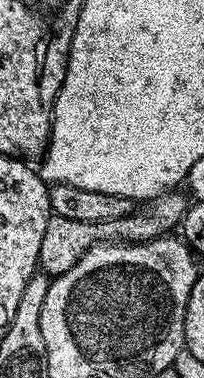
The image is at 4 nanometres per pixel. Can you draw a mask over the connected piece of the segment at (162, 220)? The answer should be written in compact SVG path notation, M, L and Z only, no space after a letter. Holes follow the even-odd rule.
M176 190L166 191L164 195L157 196L155 206L157 211L149 211L146 215L130 213L118 219L107 219L99 223L87 221L71 221L71 217L53 215L47 225L47 233L43 233L43 245L39 245L38 268L46 271L49 277L56 277L67 273L80 261L89 248L94 246L95 240L111 243L146 243L149 239L159 239L170 234L172 227L176 228L185 217L187 202ZM96 235L98 235L96 237Z

